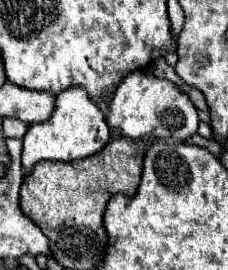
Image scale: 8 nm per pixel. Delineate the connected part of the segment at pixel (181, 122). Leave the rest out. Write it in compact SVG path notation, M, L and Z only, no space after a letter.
M147 69L129 73L115 91L111 101L107 123L111 129L117 129L121 135L131 139L141 139L153 135L157 139L181 139L187 141L197 133L199 117L191 99L179 91L171 81L155 77Z

